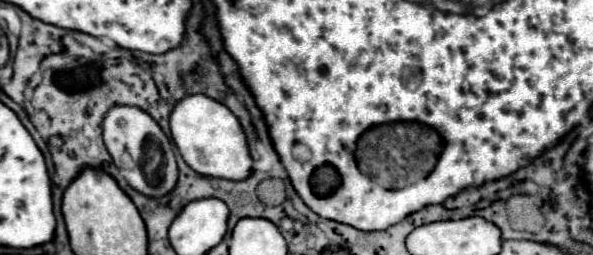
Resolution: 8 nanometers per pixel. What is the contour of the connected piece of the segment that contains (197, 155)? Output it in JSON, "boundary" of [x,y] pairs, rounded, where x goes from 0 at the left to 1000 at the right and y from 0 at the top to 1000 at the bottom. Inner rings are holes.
{"boundary":[[[322,373],[302,396],[288,443],[288,537],[305,600],[305,616],[339,686],[410,710],[427,678],[427,624],[417,569],[417,529],[386,420],[376,404],[342,380]]]}

